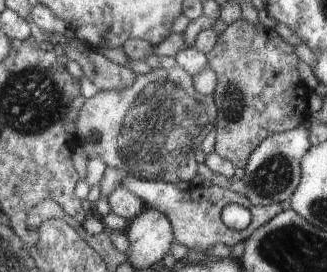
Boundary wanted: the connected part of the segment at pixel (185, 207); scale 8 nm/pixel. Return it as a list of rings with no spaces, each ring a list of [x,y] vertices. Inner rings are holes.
[[[124,175],[120,185],[136,194],[144,202],[146,208],[155,209],[167,215],[167,218],[173,223],[174,237],[179,243],[185,244],[192,250],[194,250],[193,248],[200,248],[200,251],[205,253],[210,251],[217,242],[222,242],[228,247],[238,242],[244,242],[256,228],[262,227],[283,210],[280,203],[267,206],[253,205],[245,195],[217,185],[206,188],[196,182],[192,183],[187,190],[179,190],[176,183],[167,182],[166,179],[140,179],[135,175]],[[231,203],[237,203],[249,209],[252,216],[249,226],[241,230],[225,226],[221,220],[221,210],[225,208],[225,205]]]

